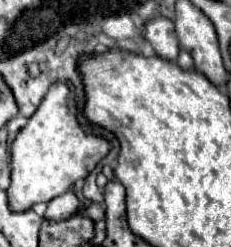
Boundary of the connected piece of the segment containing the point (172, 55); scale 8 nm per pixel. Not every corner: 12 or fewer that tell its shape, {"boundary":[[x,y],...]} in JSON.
{"boundary":[[155,16],[143,36],[161,58],[177,60],[179,42],[169,18]]}

